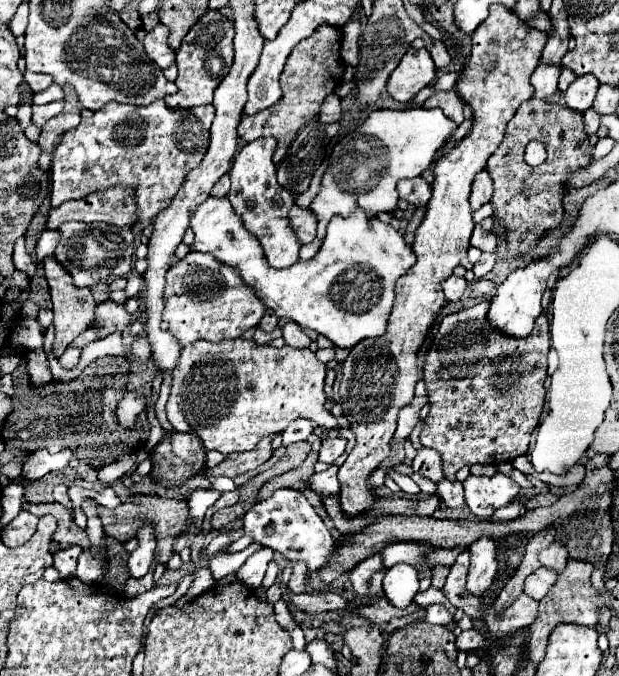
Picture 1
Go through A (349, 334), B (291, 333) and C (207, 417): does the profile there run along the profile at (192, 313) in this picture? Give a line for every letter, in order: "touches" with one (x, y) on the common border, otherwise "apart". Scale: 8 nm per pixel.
A: touches (237, 271)
B: apart
C: touches (211, 340)

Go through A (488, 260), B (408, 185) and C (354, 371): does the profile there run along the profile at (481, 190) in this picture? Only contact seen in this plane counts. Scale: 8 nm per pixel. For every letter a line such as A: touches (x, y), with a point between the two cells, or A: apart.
A: apart
B: apart
C: touches (471, 189)

